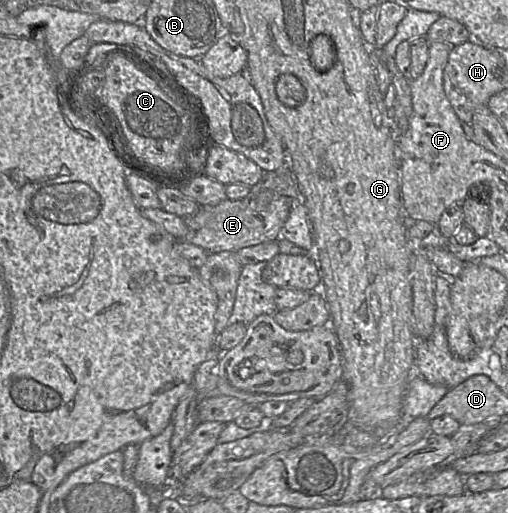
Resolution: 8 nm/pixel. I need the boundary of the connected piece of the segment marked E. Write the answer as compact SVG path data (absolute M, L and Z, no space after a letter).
M288 166L274 172L265 172L246 197L238 200L227 198L216 205L201 205L194 214L183 217L188 232L182 240L202 247L209 253L238 251L244 247L277 240L298 193L297 182Z

